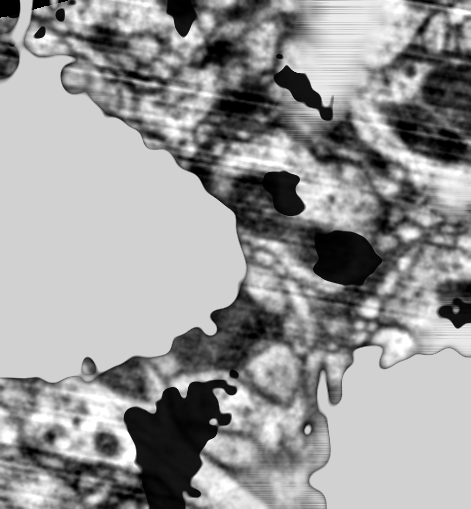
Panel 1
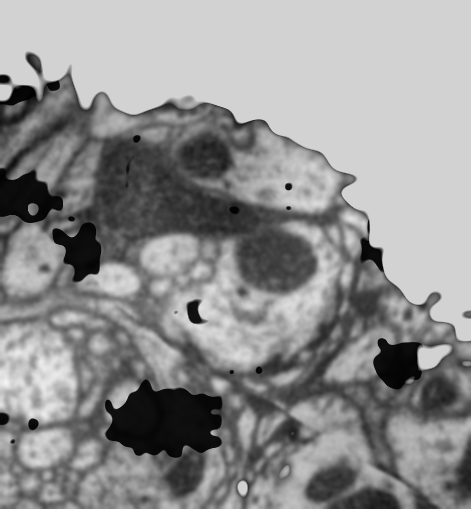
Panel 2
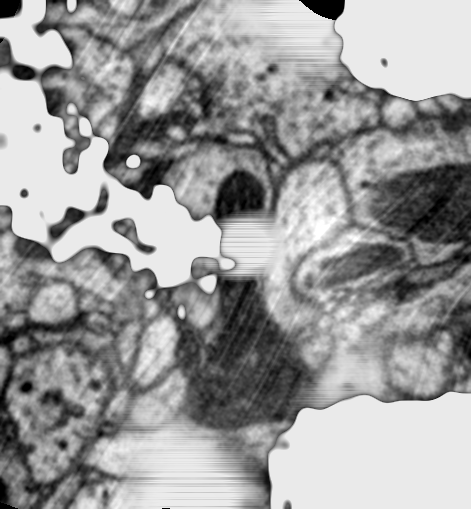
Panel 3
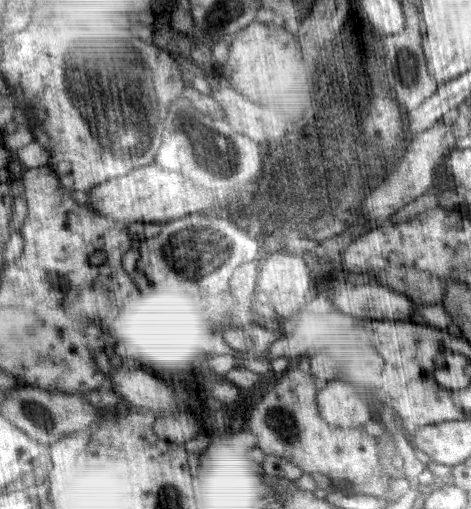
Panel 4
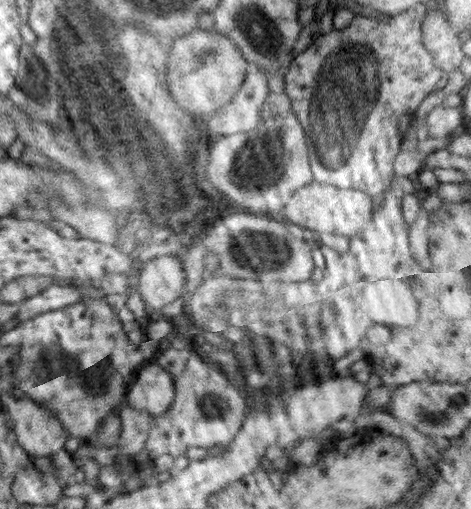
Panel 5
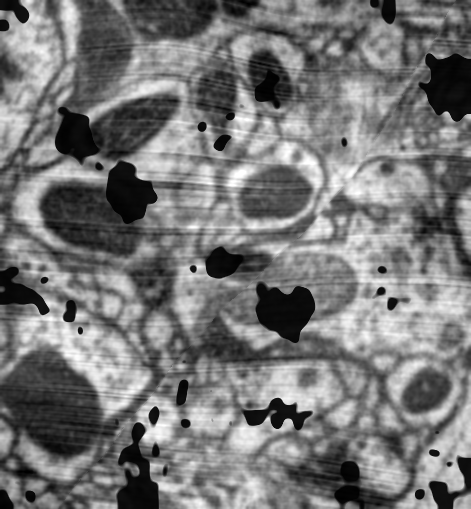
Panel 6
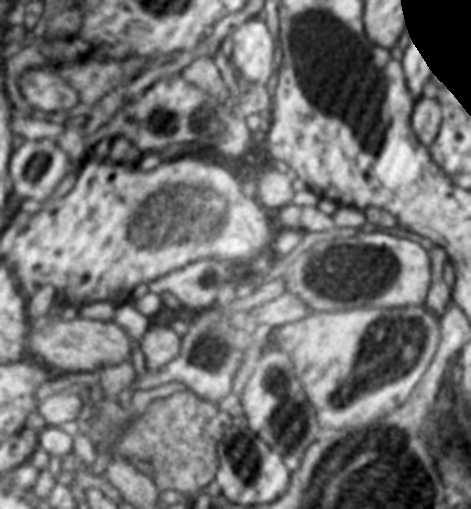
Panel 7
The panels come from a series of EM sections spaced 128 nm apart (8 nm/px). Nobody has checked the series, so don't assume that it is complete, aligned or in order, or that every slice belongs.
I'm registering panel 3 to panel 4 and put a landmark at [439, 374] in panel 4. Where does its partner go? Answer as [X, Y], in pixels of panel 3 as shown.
[55, 397]

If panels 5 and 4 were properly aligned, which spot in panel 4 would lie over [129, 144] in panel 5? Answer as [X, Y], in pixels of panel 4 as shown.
[327, 139]

